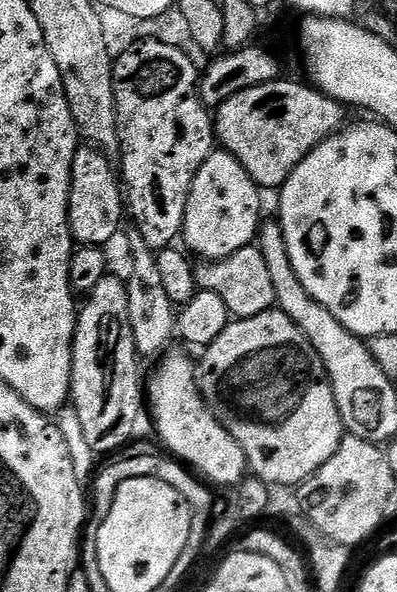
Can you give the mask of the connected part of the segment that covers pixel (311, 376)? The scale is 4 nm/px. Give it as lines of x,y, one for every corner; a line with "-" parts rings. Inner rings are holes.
271,308
260,312
260,316
231,320
224,332
220,332
214,343
205,347
201,354
202,362
200,358
196,366
198,391
218,418
218,423
244,452
253,477
274,488
297,488
336,456
344,431
330,378
320,356
316,356
316,348
308,344
300,328
296,328
282,310

